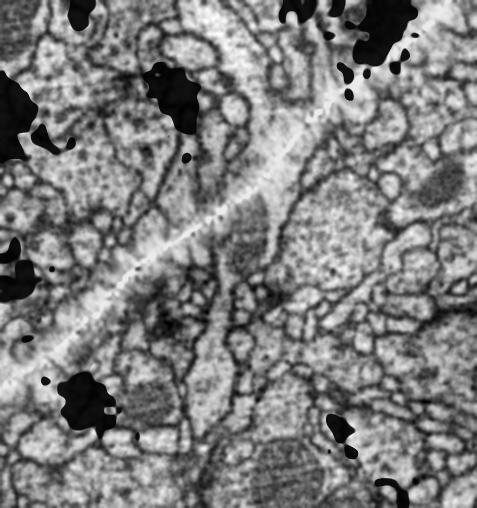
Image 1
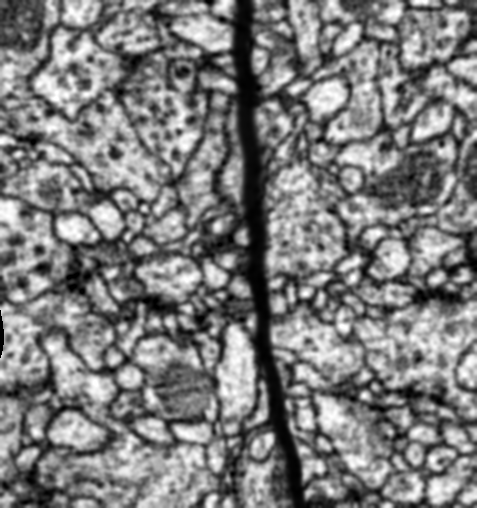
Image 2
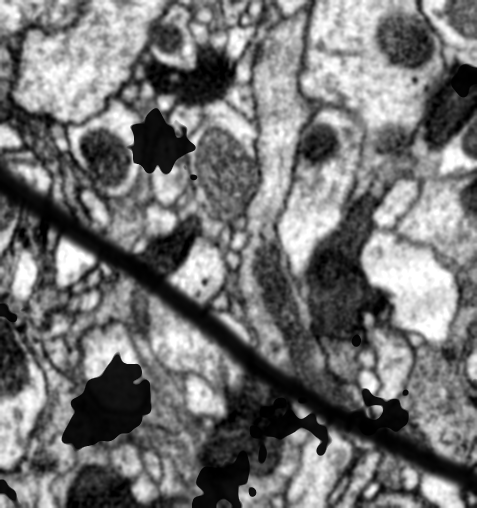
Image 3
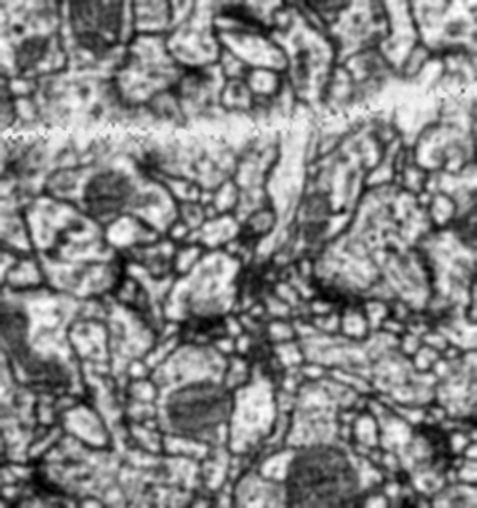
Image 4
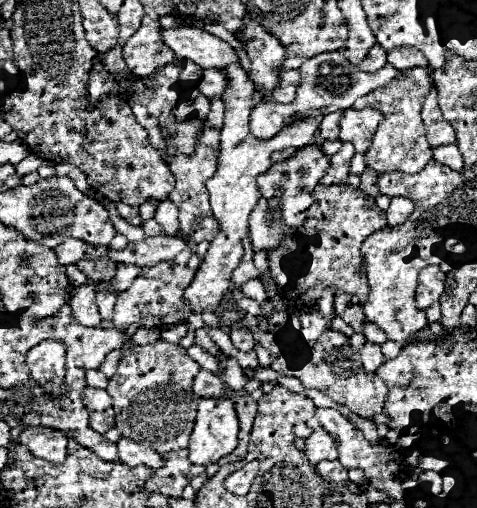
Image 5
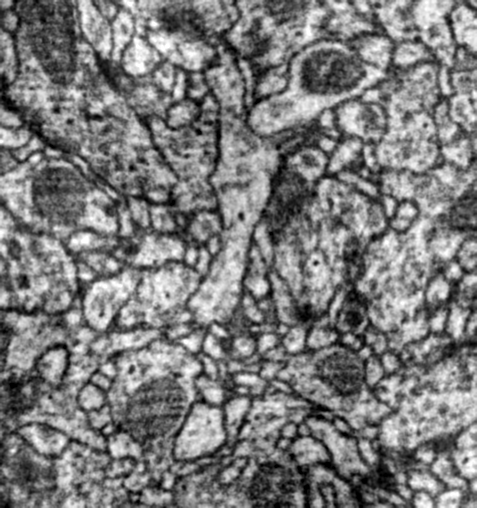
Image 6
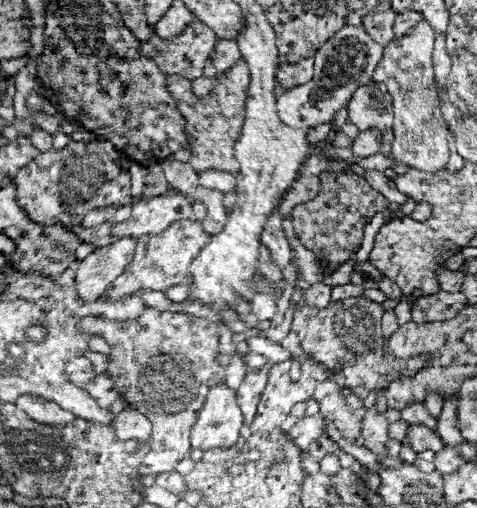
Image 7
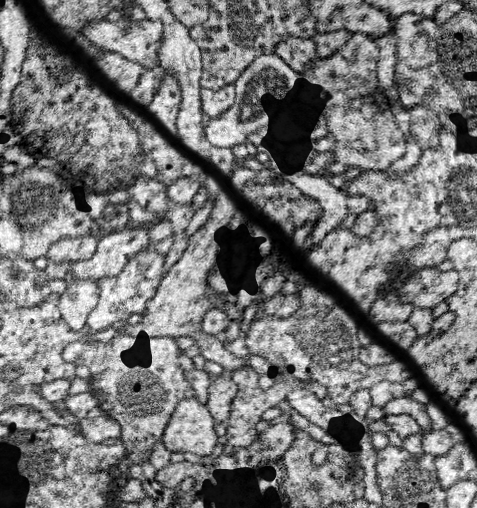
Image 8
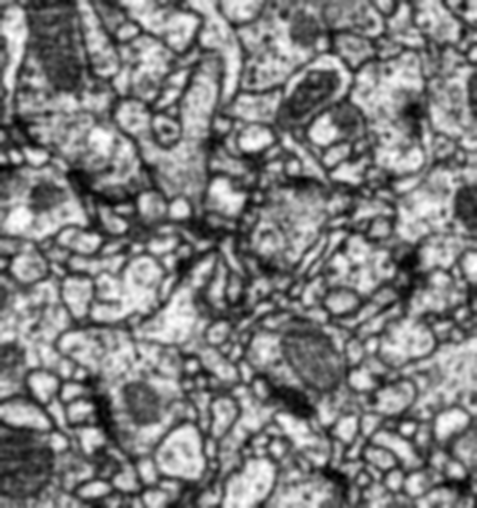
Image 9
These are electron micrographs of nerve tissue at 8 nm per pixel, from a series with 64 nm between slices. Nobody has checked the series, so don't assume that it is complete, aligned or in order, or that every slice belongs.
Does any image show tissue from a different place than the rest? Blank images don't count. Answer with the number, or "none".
3

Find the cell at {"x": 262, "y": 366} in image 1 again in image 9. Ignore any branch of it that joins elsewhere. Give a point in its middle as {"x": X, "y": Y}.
{"x": 305, "y": 362}

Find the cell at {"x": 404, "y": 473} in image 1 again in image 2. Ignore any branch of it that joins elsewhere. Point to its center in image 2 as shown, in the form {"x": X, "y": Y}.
{"x": 361, "y": 436}

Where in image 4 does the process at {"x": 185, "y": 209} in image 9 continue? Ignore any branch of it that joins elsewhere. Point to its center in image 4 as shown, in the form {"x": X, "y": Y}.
{"x": 261, "y": 222}

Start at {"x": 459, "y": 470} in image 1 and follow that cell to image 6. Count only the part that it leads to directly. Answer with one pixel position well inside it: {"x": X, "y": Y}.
{"x": 448, "y": 504}

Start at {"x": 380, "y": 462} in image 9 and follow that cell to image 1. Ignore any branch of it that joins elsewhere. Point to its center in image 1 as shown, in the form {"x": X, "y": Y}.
{"x": 448, "y": 443}

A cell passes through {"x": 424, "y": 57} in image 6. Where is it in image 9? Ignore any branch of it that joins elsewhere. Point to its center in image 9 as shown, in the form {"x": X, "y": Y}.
{"x": 386, "y": 50}

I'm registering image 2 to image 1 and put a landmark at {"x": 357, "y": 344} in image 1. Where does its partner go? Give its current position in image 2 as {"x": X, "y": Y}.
{"x": 339, "y": 327}

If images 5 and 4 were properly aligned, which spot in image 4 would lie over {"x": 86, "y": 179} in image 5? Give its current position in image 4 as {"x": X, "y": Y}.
{"x": 149, "y": 156}

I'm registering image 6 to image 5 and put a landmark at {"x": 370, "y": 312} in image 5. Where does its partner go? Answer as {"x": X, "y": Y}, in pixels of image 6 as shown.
{"x": 375, "y": 326}

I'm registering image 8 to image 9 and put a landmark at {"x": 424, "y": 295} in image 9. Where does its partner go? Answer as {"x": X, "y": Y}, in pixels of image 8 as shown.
{"x": 408, "y": 293}

